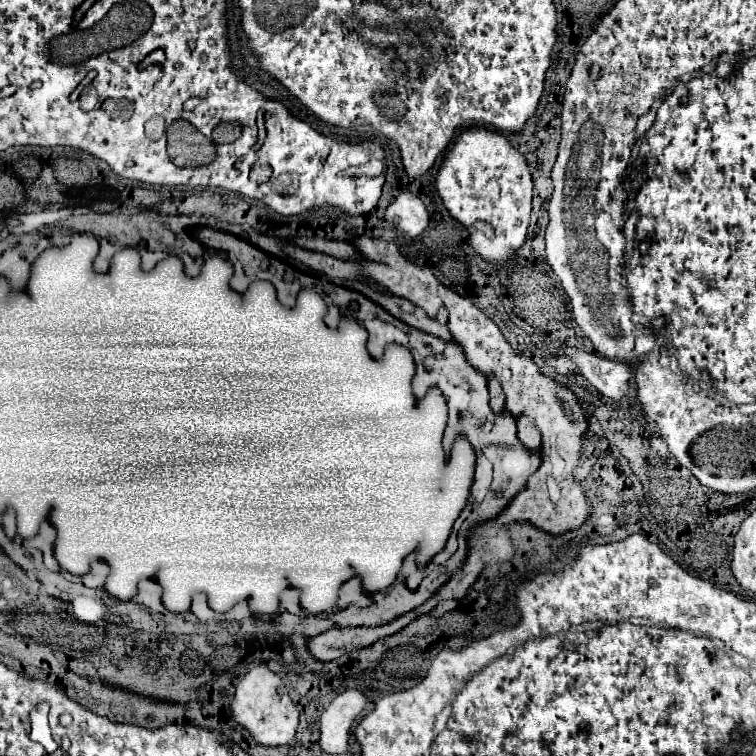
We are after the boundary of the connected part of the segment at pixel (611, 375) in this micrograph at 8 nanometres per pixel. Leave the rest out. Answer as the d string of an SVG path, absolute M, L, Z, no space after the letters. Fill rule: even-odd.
M562 345L562 353L570 357L578 371L604 395L610 399L622 399L628 393L628 381L632 379L632 369L626 363L606 359L582 349Z

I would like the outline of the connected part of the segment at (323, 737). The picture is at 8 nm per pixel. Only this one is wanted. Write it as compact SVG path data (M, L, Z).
M346 689L336 695L320 717L320 747L326 753L344 753L348 749L352 723L362 713L366 695L362 689Z

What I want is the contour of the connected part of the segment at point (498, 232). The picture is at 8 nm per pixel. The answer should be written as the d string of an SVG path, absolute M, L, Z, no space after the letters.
M466 129L458 137L456 145L444 159L444 165L436 177L436 189L450 211L450 215L460 221L468 231L468 243L486 263L494 267L508 265L514 253L524 245L530 213L532 213L532 177L526 159L508 143L506 137L486 131L486 129Z

